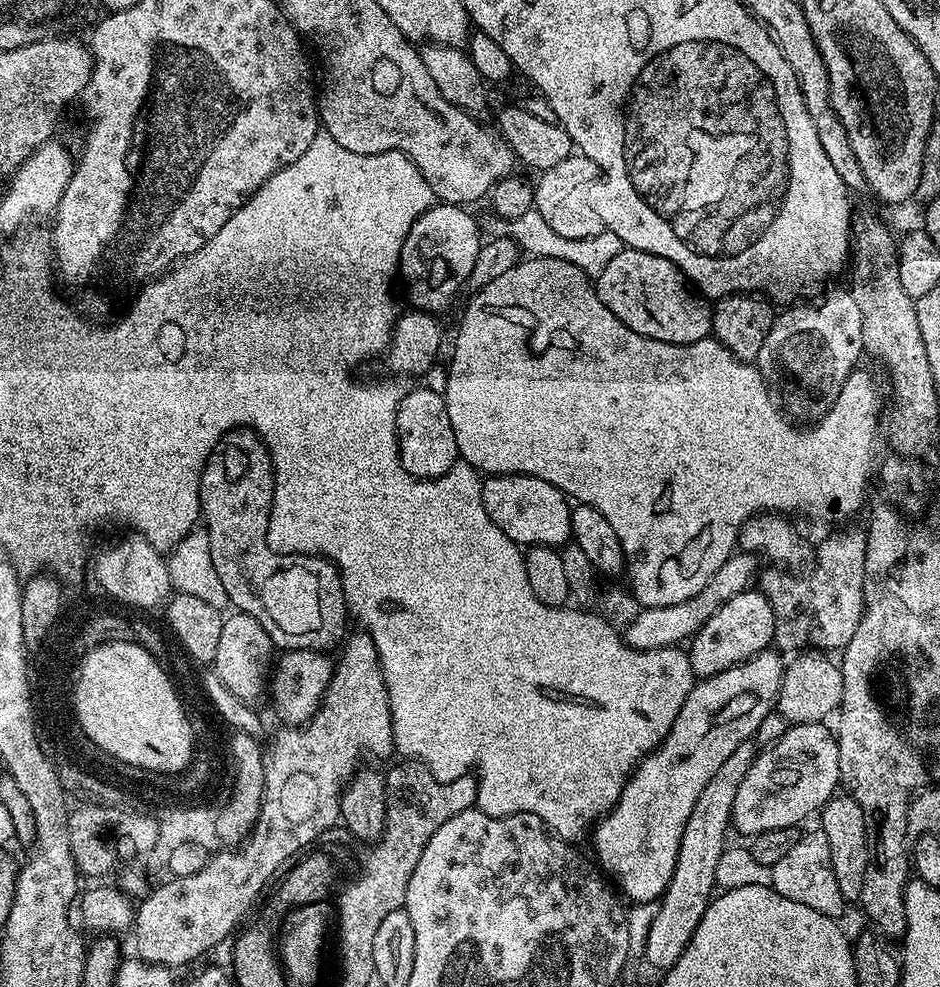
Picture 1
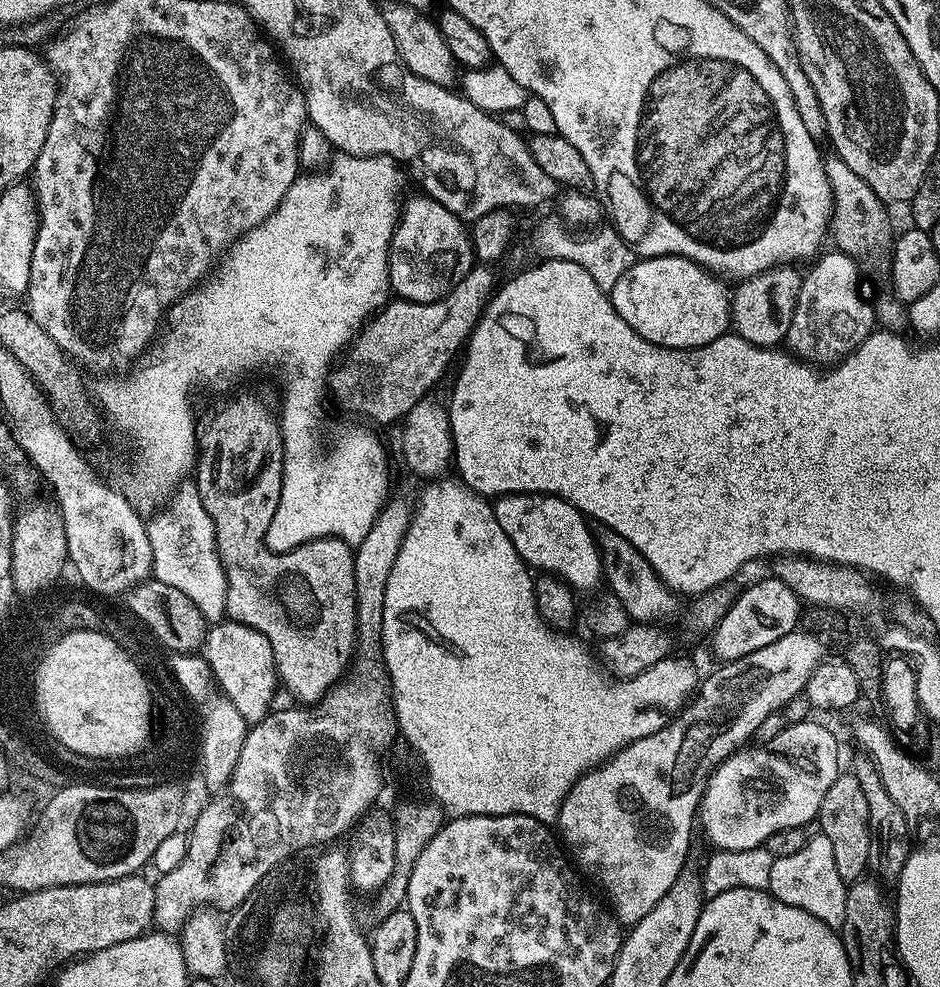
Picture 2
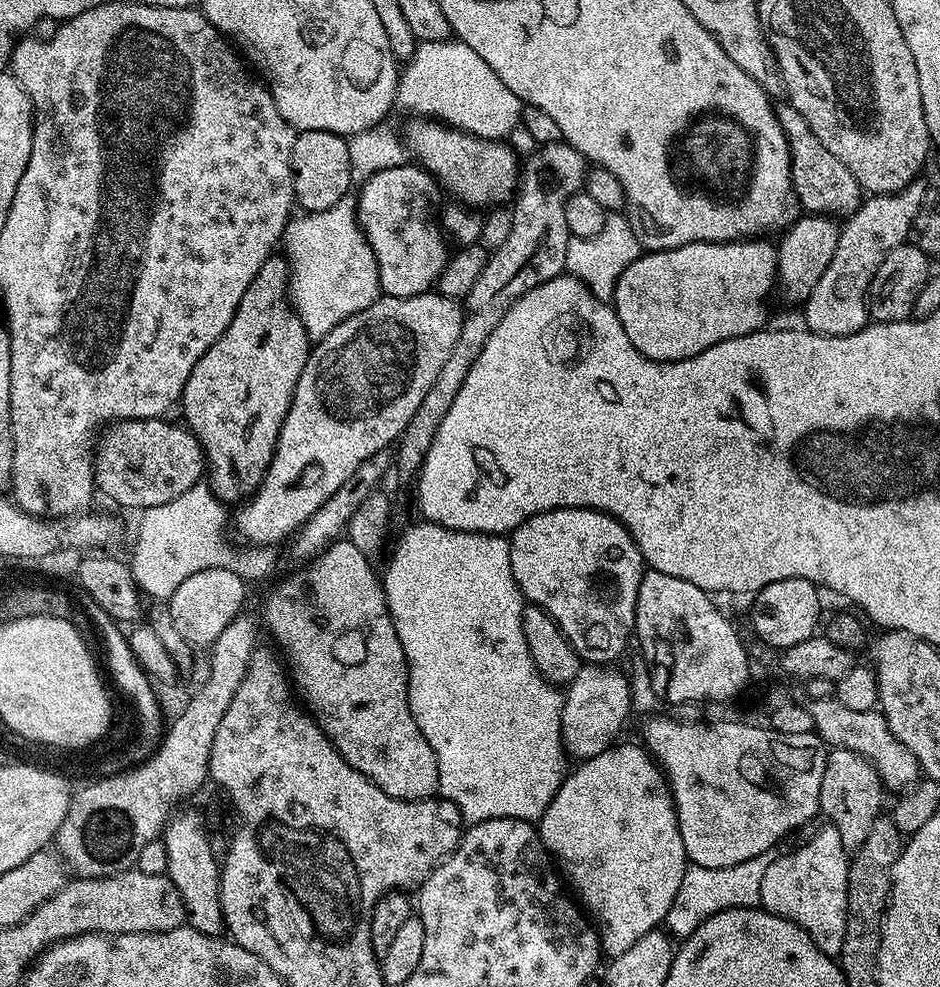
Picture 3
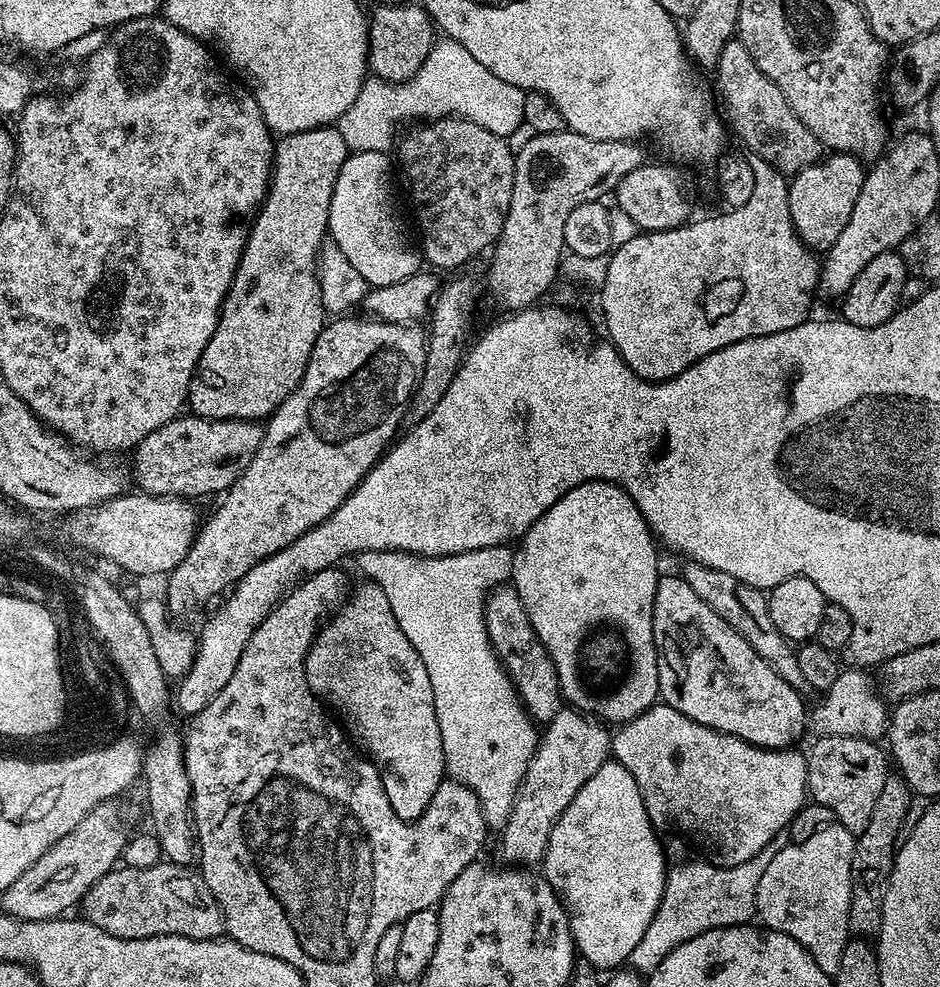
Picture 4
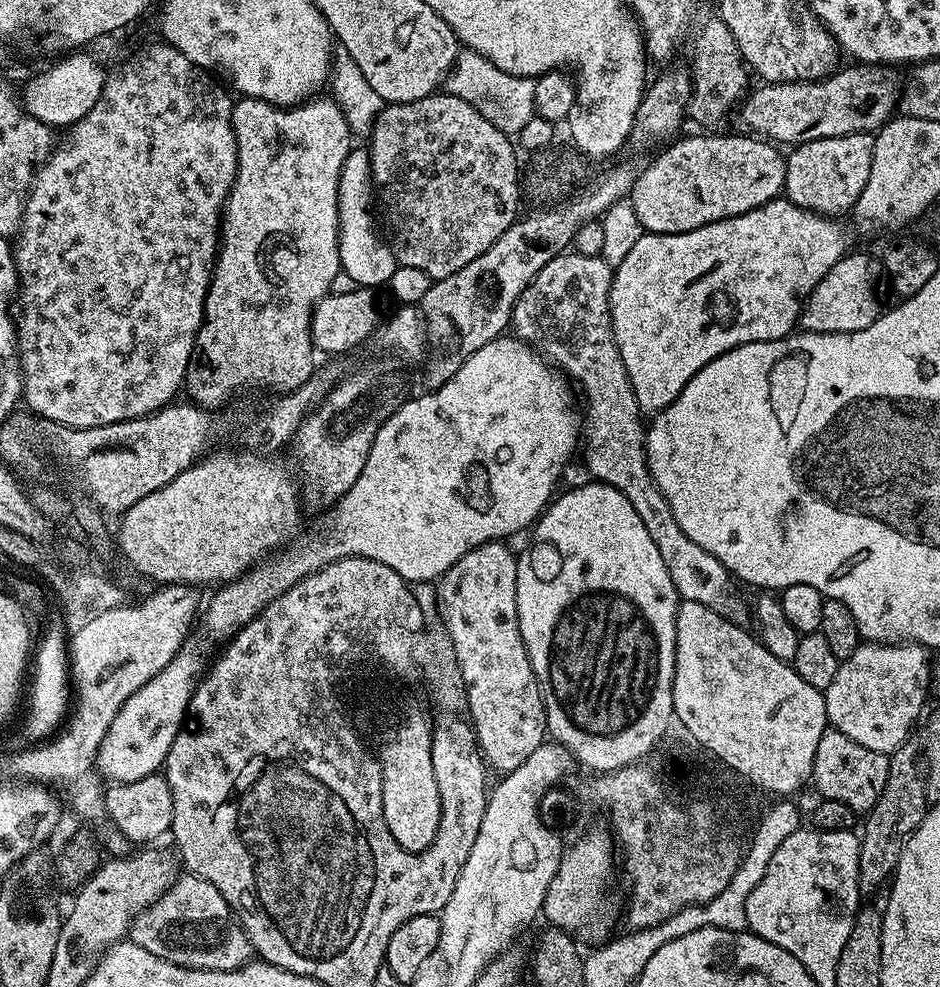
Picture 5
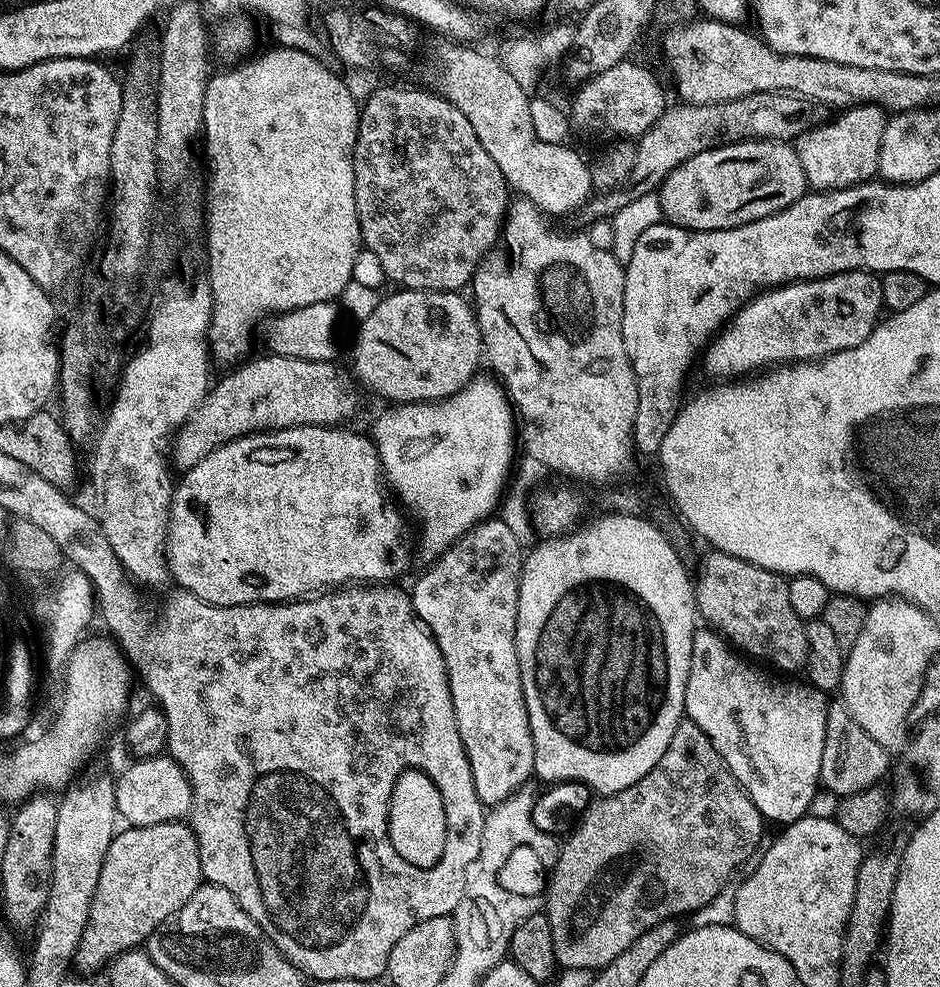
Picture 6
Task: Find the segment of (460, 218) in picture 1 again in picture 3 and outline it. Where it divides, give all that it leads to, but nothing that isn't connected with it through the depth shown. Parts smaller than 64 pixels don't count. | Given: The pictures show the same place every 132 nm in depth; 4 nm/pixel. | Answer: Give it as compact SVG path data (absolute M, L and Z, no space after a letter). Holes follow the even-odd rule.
M406 162L390 170L378 170L373 176L363 181L359 187L360 200L355 201L356 215L360 227L364 229L368 245L374 250L381 293L385 296L417 296L429 291L439 281L450 255L450 248L444 245L445 233L434 212L432 216L432 195L438 192L435 179L419 164Z

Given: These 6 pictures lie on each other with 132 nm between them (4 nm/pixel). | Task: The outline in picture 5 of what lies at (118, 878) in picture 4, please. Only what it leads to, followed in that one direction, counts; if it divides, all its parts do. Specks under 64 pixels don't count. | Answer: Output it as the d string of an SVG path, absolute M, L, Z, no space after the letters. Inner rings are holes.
M191 874L177 875L155 902L133 918L127 939L183 968L234 970L254 956L252 943L230 915L226 898L210 882Z

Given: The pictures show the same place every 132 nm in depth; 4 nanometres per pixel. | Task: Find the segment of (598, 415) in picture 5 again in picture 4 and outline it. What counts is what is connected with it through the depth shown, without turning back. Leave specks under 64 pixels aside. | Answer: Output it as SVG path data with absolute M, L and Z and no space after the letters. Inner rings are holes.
M691 562L683 566L685 567L682 569L684 581L694 589L694 594L698 594L698 598L702 598L702 602L706 602L706 606L710 606L710 610L714 610L714 614L718 614L718 618L734 626L734 630L738 630L738 634L742 634L742 638L746 638L746 642L750 642L750 646L754 646L754 650L758 650L761 658L774 671L782 674L782 678L786 678L790 686L801 690L809 687L799 669L797 649L780 633L778 626L770 622L768 598L761 589L750 586L731 574L722 574L722 570L714 570L710 566Z

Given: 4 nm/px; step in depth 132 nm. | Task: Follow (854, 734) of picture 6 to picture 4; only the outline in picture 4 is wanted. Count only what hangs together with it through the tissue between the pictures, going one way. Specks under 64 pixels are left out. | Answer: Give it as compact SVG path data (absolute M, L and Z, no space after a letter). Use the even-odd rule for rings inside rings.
M822 736L811 742L812 749L806 752L808 796L817 804L830 806L836 815L836 823L846 830L853 834L864 832L890 774L890 760L885 749L861 736Z

